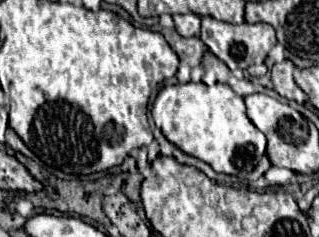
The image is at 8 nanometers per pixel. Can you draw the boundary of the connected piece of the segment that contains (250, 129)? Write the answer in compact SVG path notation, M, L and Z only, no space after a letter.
M188 82L164 86L152 106L152 118L162 120L162 134L182 152L208 162L216 172L234 174L242 180L258 180L268 168L264 134L248 120L244 100L228 86Z

